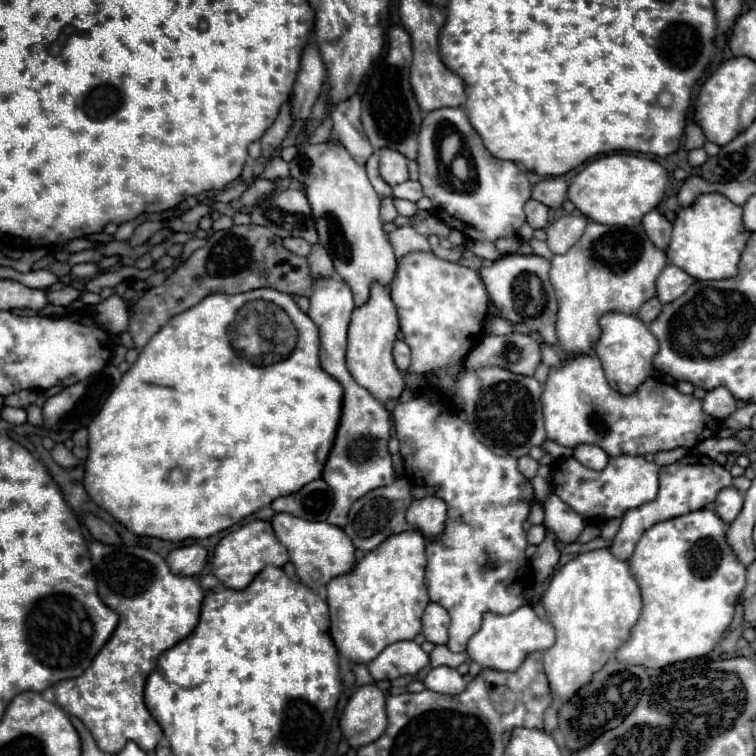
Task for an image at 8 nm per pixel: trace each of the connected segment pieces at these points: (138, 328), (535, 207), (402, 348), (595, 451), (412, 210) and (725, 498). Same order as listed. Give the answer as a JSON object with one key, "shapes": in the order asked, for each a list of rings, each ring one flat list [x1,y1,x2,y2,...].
{"shapes":[[[233,226,229,230,219,230,207,238,205,246,197,248,187,262,183,262,161,286,151,288,145,296,129,308,129,334,135,348,141,350,151,336,169,322,169,318,189,310,205,296,215,292,237,294,255,288,273,288,291,296,309,296,313,288,313,278,309,272,307,258,289,252,283,240,277,238,265,226]],[[529,200,525,204,525,214,527,214,527,224,531,228,545,228,549,220,549,208,537,200]],[[397,340,395,346,393,346,393,358,395,358,395,364,399,370,407,370,409,368,409,358,411,358,411,350,409,346,403,342,403,340]],[[579,444,573,448,573,458,577,462,581,462,583,466,589,466,591,470,603,470,605,462,609,460,609,456,593,444]],[[395,198,395,208,397,208,397,212,399,212,401,216,407,216,407,218,411,218,413,214,417,214,415,202,409,202,409,200,399,200,399,198]],[[723,488,719,494,717,494,717,500,715,500,715,512,719,514,719,518,723,522,733,522,733,518,737,518,737,514,741,512,741,506,743,506,743,496,737,488]]]}

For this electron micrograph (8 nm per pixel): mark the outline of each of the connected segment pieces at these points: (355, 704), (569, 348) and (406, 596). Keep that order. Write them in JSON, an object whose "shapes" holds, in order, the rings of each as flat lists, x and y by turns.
{"shapes":[[[375,684,361,686,347,702,341,716,341,732,353,748,375,742,387,726,385,694]],[[589,222,585,234,567,254,551,258,549,280,559,298,557,338,565,354,587,354,597,342,597,318,609,310,637,314,641,304,655,296,657,274,669,264,665,250,659,250,643,226,619,228]],[[417,532,393,534,355,562,351,572,327,584,331,634,345,658,355,664,367,664,389,642,397,642,397,638,413,640,421,632,421,614,429,604,423,584,425,544,425,536]]]}

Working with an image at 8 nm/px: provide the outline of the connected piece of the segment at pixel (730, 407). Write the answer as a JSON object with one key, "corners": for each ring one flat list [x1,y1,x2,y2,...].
{"corners":[[715,388,707,392,707,396,703,398,703,406,705,406,705,412,711,414,713,418,725,420,737,410,737,400,727,388]]}

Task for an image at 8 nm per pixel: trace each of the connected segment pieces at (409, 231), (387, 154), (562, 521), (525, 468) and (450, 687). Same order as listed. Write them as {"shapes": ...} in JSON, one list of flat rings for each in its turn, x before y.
{"shapes":[[[401,226,395,228,393,232,387,234,387,240,395,252,395,256,407,254,409,250,429,250,429,242,427,236,419,234,415,228,411,226]],[[379,150,379,154,381,154,379,172,389,186,409,180,407,158,403,154,397,154,397,150]],[[555,494,549,496,549,502,545,502,543,510,545,510,545,526,549,526,549,530,553,530,563,544,575,542,581,530,585,528,583,518,569,506,565,506,565,502,561,502,561,498,557,498]],[[523,456,523,458,519,458,519,470,521,470,521,474,523,474,525,478,531,480,531,478,537,474,537,468,539,468,539,462,533,460,531,456]],[[449,666,433,668,423,680,423,684,425,688,439,694,459,694,461,690,465,690,463,676,455,668,449,668]]]}

